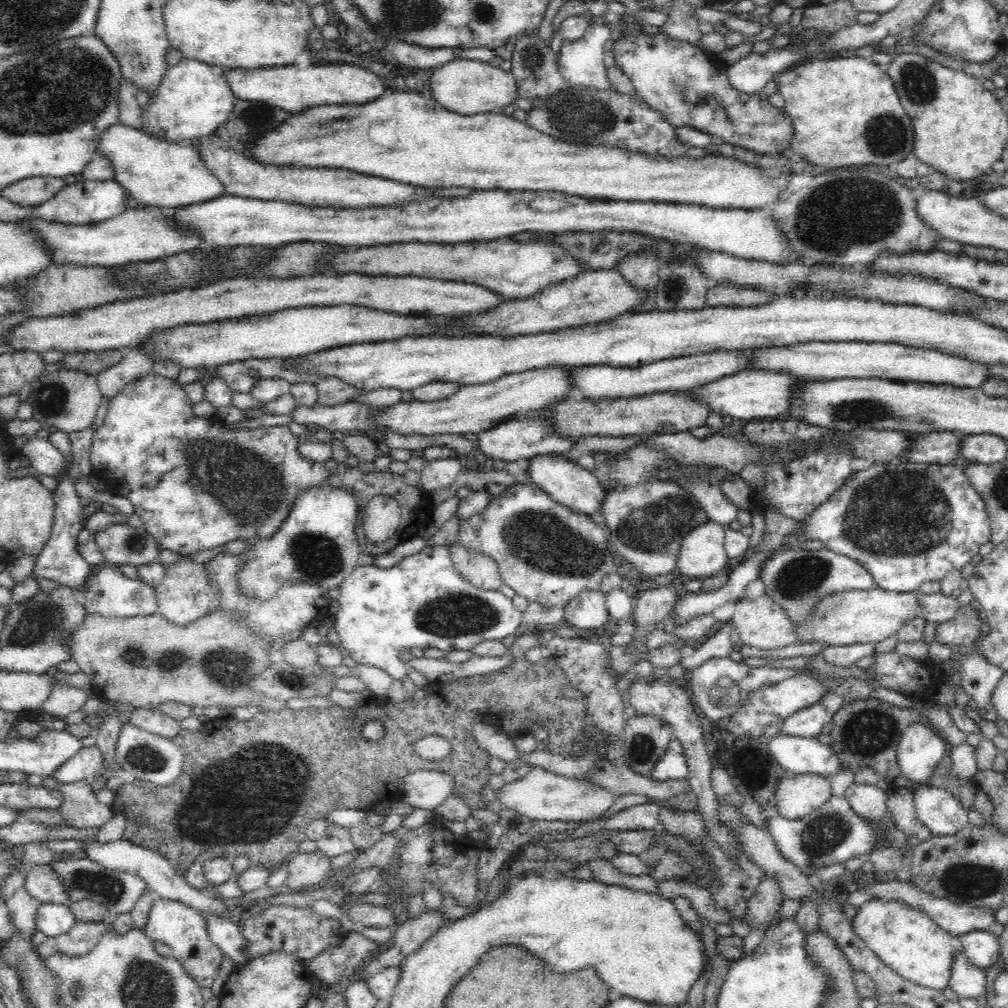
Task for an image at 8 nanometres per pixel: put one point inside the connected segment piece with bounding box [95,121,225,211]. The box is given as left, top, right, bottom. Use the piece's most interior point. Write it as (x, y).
(159, 173)

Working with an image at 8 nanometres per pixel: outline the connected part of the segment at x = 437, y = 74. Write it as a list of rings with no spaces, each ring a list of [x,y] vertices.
[[[454,59],[442,66],[434,67],[429,77],[431,96],[444,108],[461,115],[470,116],[481,112],[500,113],[506,104],[518,98],[516,81],[512,73],[496,68],[489,62]]]

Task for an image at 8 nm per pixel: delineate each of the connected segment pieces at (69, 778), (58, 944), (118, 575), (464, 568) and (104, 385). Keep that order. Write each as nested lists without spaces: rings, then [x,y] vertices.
[[[96,745],[82,747],[74,756],[56,768],[50,776],[62,786],[79,781],[92,781],[103,764],[104,757]]]
[[[112,921],[96,922],[96,924],[76,924],[69,932],[47,938],[36,947],[36,955],[45,962],[53,954],[66,956],[82,956],[88,954],[97,944],[107,929],[112,929]]]
[[[107,561],[94,565],[94,572],[86,576],[82,588],[72,588],[76,598],[80,599],[85,614],[104,617],[104,619],[129,619],[135,616],[148,616],[157,611],[155,589],[144,581],[126,577],[120,565],[111,565]]]
[[[456,543],[448,546],[455,567],[459,570],[464,580],[487,591],[500,591],[503,582],[499,575],[497,564],[486,555],[476,551],[468,551]]]
[[[123,347],[123,358],[118,364],[104,368],[100,374],[95,375],[98,389],[102,398],[110,402],[122,389],[132,381],[146,376],[152,368],[152,359],[140,351]]]

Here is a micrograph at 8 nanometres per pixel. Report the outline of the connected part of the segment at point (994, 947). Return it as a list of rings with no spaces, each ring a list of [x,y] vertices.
[[[974,930],[960,935],[962,952],[970,964],[985,969],[998,960],[1000,942],[987,930]]]

